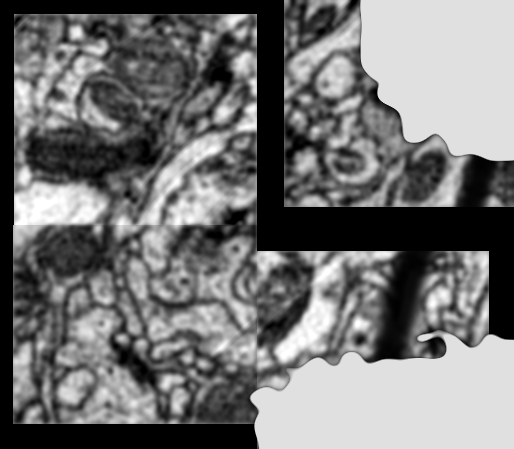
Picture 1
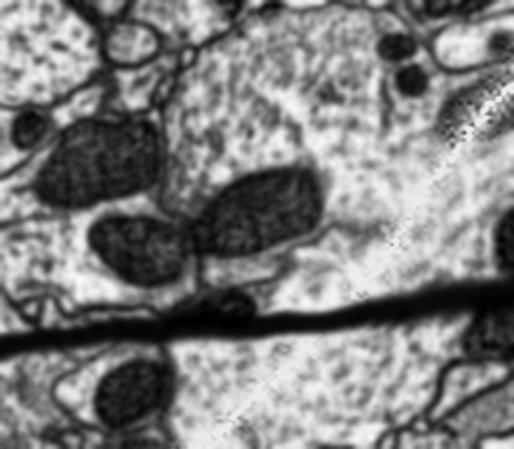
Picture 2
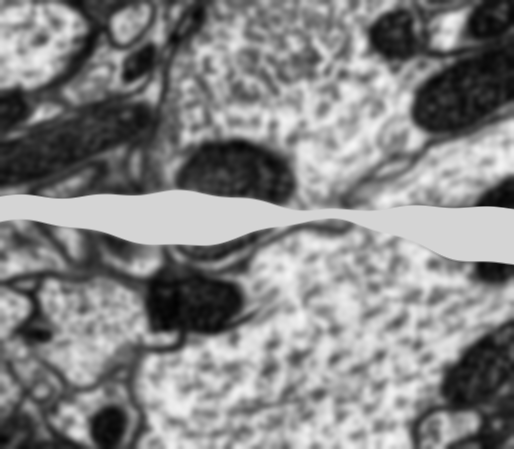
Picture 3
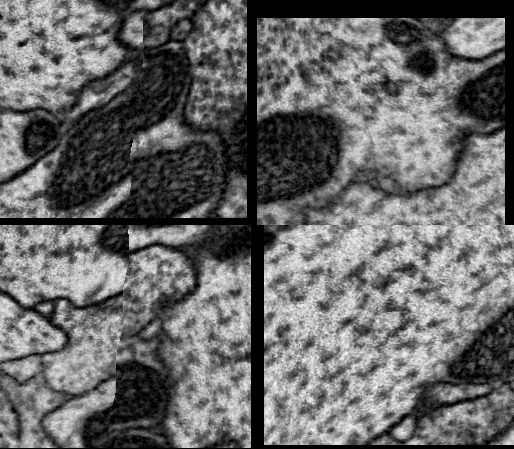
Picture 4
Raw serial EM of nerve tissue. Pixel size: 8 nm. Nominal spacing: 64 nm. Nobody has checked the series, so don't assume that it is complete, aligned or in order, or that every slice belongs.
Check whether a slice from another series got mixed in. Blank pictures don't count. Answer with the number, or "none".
1

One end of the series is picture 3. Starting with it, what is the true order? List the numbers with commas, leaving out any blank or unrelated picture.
3, 2, 4

